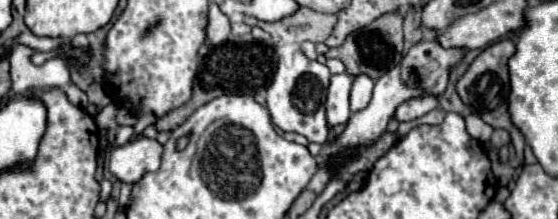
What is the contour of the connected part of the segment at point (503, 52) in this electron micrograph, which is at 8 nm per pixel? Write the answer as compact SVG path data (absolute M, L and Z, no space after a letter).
M502 39L494 45L490 45L486 51L482 51L474 63L470 65L470 69L466 71L466 75L456 83L456 91L460 95L460 99L476 109L480 113L480 117L492 125L492 127L500 127L500 129L506 129L512 137L512 145L518 153L518 157L522 157L522 151L524 151L524 135L518 131L518 127L514 127L514 123L510 123L510 111L508 111L508 95L510 95L510 77L508 77L508 61L510 61L510 55L514 55L516 47L510 39Z

